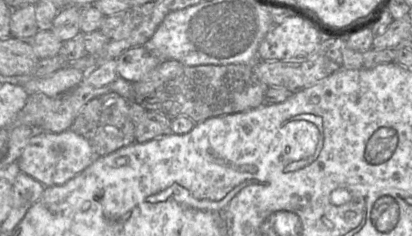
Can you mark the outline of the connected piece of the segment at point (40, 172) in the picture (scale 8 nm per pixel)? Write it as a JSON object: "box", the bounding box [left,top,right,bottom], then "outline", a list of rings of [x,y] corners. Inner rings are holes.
{"box":[16,129,98,187],"outline":[[[68,129],[61,133],[49,131],[35,133],[16,163],[22,173],[36,179],[44,187],[51,187],[65,184],[90,166],[98,157],[84,137]]]}

